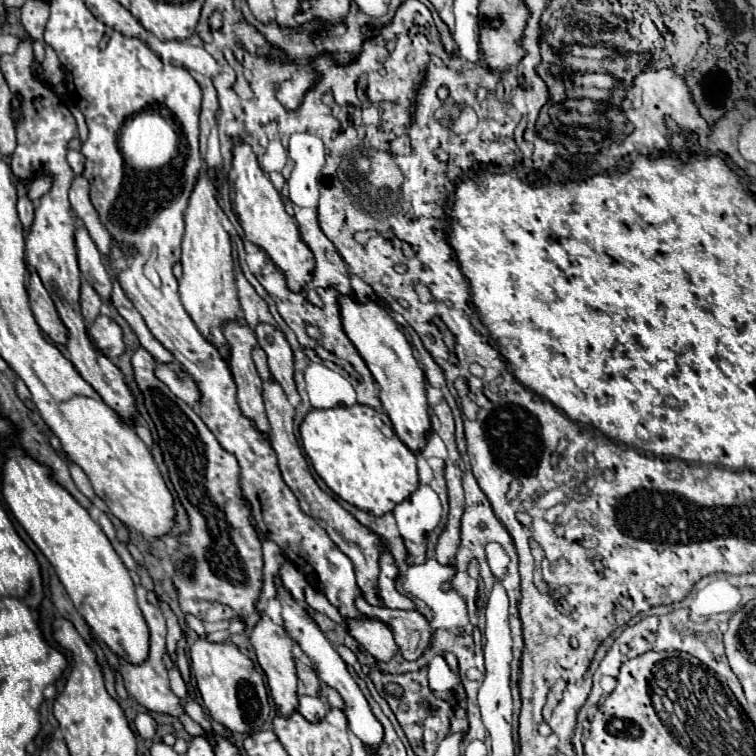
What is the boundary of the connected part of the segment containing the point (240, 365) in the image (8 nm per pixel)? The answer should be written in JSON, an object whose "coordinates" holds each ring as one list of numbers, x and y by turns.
{"coordinates":[[236,322,236,326,228,326,224,334,228,334,228,342,230,342,228,362,230,362,234,382,238,386,240,412,252,422,252,426,260,434,268,436,270,424,264,412,260,376,256,374,256,366,252,366,252,346,258,346,256,336,242,322]]}

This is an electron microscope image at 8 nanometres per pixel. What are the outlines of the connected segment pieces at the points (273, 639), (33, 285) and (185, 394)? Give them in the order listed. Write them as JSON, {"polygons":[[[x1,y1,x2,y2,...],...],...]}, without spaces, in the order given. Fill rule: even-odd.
{"polygons":[[[260,612,256,626,250,630,250,644,254,646,258,662,268,676,268,684,270,684,276,706,280,708,282,714,290,714,292,710,296,710,296,702,298,702,296,698,298,678,296,678,296,666,292,660,292,648,294,648,292,638,288,638,288,632,282,626,274,624,266,612]],[[38,274,28,276,28,298,30,298,32,314,34,314,40,330,46,332,54,342,66,344,68,330,64,330,64,324,60,322,60,318,56,314,54,302,52,302,50,294,46,292,46,288,42,286]],[[172,360,172,362,166,362,166,364,158,364,156,376,172,390,172,394,176,398,186,402,188,406,196,408,200,404,202,394,198,390,198,384,194,382,194,378,186,372,186,368,180,362]]]}

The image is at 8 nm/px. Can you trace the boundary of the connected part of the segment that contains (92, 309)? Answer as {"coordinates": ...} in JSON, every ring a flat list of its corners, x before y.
{"coordinates":[[80,280,80,308,82,308,82,316,84,316,84,322,90,326,94,322,94,318,100,314,100,306,102,306,102,300,100,296,96,294,96,290,92,290,90,282,88,280]]}

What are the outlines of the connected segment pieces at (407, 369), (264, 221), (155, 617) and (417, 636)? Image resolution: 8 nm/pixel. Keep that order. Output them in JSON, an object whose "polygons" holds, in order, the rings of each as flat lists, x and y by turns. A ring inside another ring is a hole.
{"polygons":[[[340,296,340,308,342,308,342,324,344,332,368,364,372,376,380,384,380,402,386,410,386,414,392,420,394,432,398,438,414,452,422,452,426,446,426,436,430,432,430,406,426,398,426,376,420,368,420,362,414,358,412,346,400,332,398,324,388,316,388,312,374,300,368,300,366,304,358,302,350,296]],[[236,142,232,148,232,170,228,174,234,186,234,208,244,228,244,234,250,242,268,252,274,264,288,274,290,290,302,290,304,282,312,278,312,252,300,240,300,232,296,230,296,220,288,216,280,192,272,186,270,178,258,166,256,154,246,142]],[[136,586,136,594,138,594,138,606,148,622,148,628,150,628,150,652,148,652,148,658,142,662,142,664,130,664,130,662,122,662,120,664,120,674,124,678,124,684,126,684,126,690,130,696,134,696,134,700,144,706,146,710,150,712,158,712,158,714,170,714,174,718,178,718,182,722,182,726,186,728,186,732,190,736,204,736,204,730,200,724,196,724,182,708,178,696,172,692,170,688,170,682,168,682,168,670,164,666,164,652,166,652,166,620,162,616,162,612,150,604,146,600,146,590,142,586]],[[356,598,356,608,366,618,376,618,390,626,394,640,400,648,400,654,406,660,416,660,430,644,430,624,416,610,390,610,382,606,372,606,366,598]]]}

